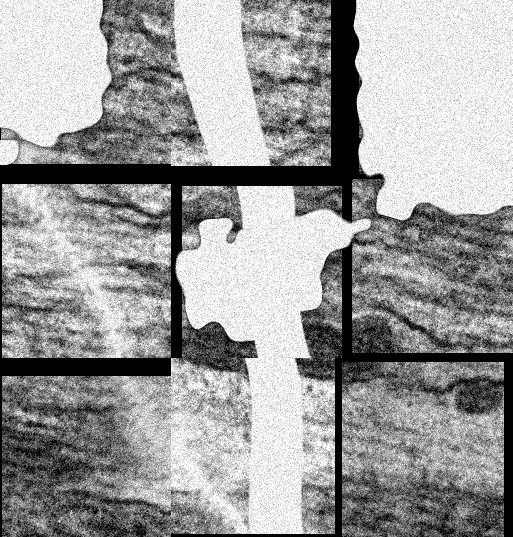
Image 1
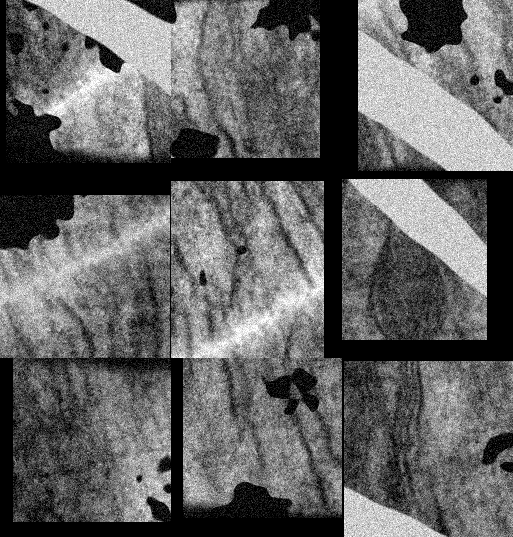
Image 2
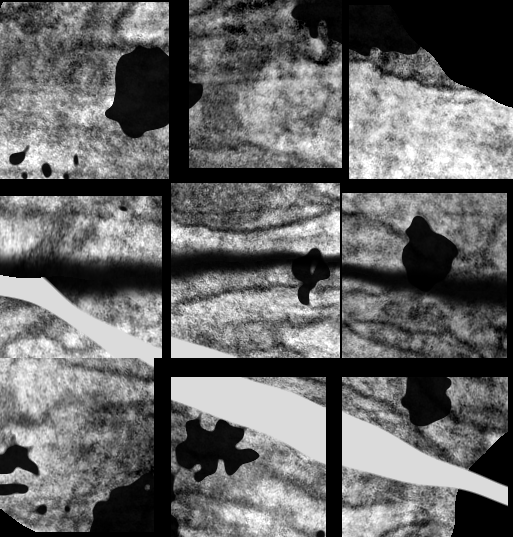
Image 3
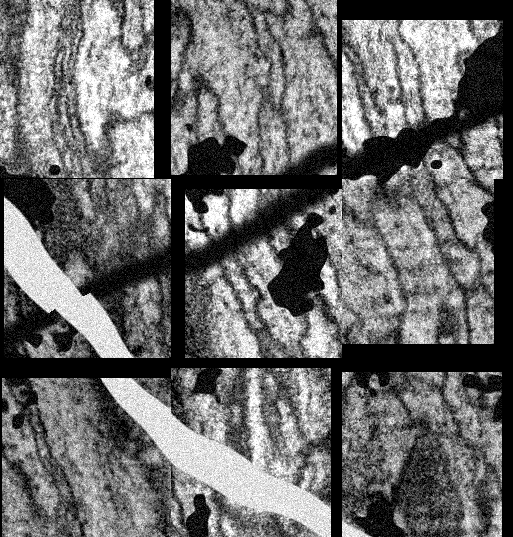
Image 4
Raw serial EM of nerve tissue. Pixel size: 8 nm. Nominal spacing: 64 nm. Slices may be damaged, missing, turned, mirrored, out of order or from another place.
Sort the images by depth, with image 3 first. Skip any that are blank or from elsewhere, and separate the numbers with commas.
3, 1, 2, 4

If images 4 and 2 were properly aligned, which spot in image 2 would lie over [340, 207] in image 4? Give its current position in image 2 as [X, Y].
[202, 395]

